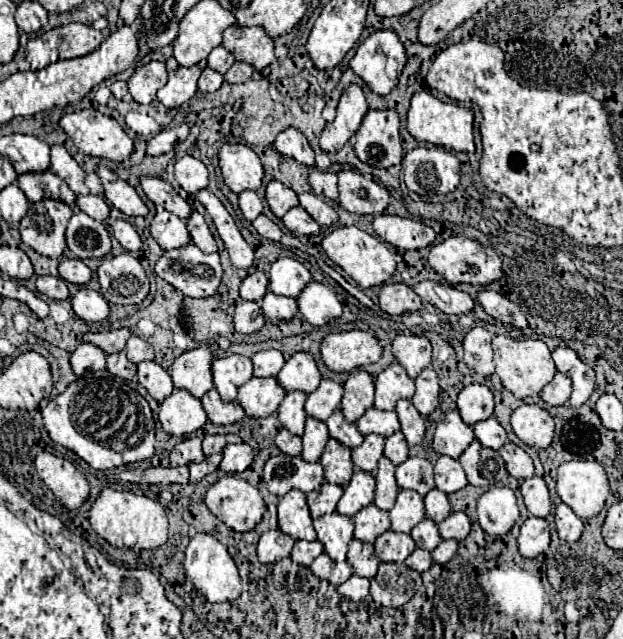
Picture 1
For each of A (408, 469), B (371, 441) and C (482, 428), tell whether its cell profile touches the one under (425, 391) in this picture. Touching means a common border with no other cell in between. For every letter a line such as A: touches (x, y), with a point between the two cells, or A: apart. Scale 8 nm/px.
A: apart
B: apart
C: apart

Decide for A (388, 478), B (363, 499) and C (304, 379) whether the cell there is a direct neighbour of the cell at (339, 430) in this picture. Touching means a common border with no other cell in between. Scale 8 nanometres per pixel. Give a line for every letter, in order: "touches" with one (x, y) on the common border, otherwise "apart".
A: apart
B: apart
C: apart

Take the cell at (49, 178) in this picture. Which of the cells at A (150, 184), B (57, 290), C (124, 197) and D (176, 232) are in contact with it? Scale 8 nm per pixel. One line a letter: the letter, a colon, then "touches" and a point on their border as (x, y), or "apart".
A: apart
B: apart
C: apart
D: apart

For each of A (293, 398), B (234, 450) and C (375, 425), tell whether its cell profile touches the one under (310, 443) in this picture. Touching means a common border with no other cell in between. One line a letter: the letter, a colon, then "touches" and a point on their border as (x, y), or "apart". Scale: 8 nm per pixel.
A: touches (304, 425)
B: apart
C: apart

